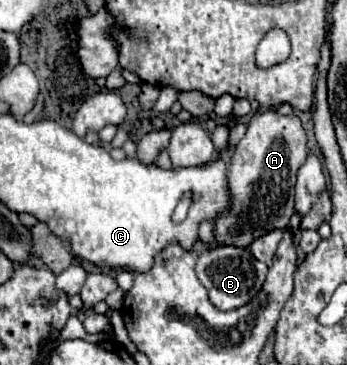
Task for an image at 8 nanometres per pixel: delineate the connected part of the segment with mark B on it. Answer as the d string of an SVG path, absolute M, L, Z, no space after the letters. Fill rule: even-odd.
M218 245L214 249L206 249L204 253L200 253L196 263L196 273L198 279L204 283L204 287L208 289L210 301L220 311L232 311L246 305L262 289L268 267L266 263L254 259L254 255L250 255L248 249L234 245Z

